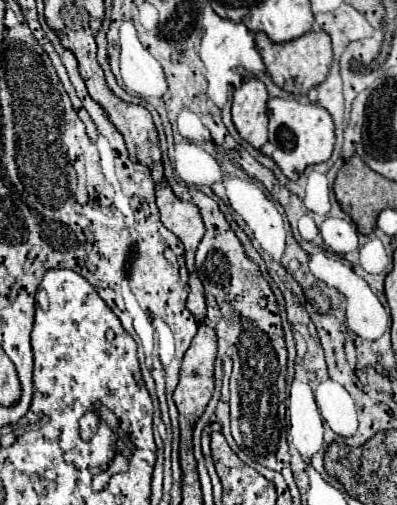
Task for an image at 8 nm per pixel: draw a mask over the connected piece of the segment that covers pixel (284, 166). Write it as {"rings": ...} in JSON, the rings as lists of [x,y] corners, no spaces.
{"rings":[[[270,98],[268,116],[270,142],[276,146],[272,158],[290,180],[298,180],[306,166],[326,162],[330,158],[334,148],[334,122],[326,108],[310,102],[300,102],[294,98]]]}

